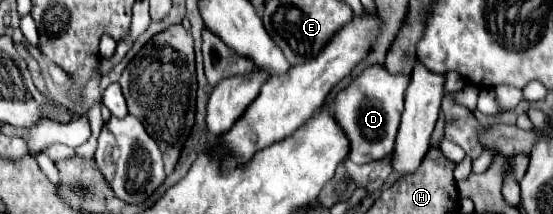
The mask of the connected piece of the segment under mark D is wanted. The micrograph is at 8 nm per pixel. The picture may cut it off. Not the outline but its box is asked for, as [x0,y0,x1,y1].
[333,64,409,164]

